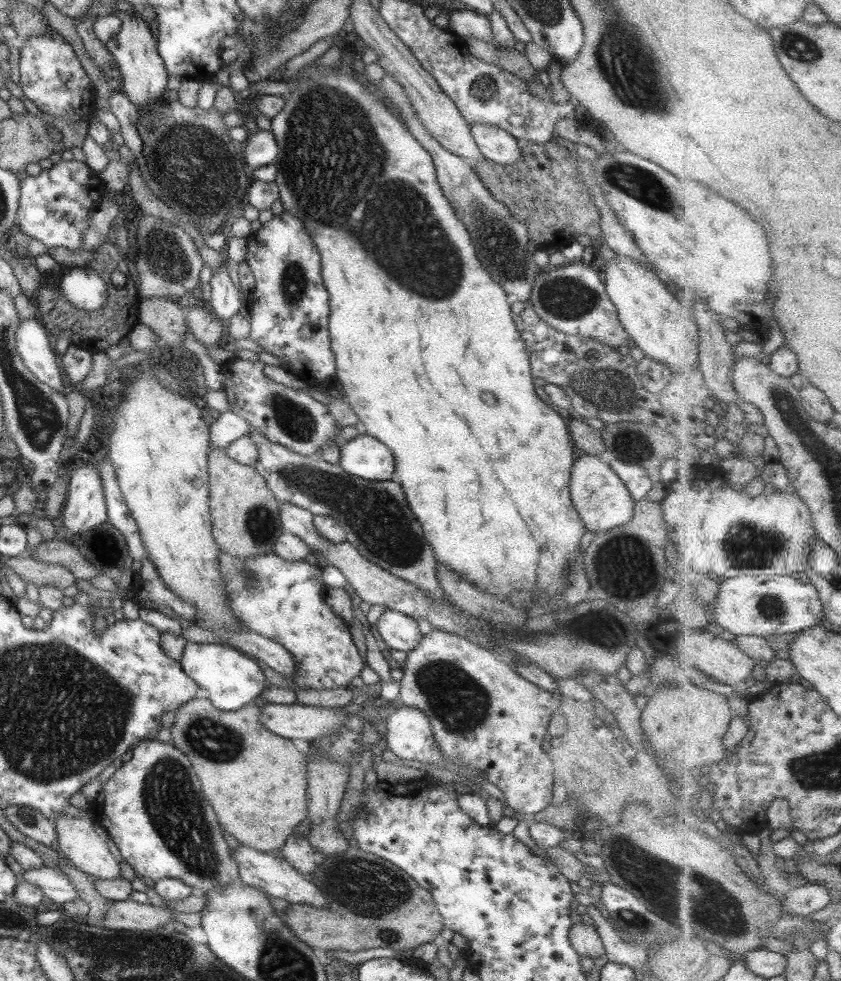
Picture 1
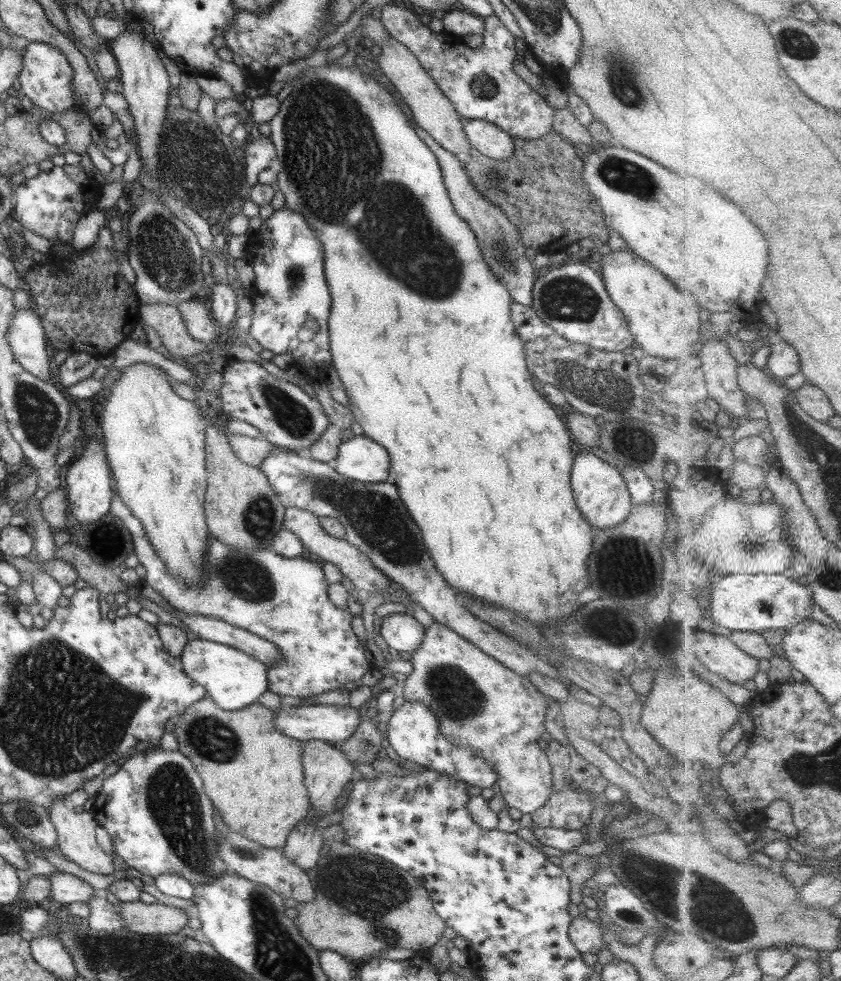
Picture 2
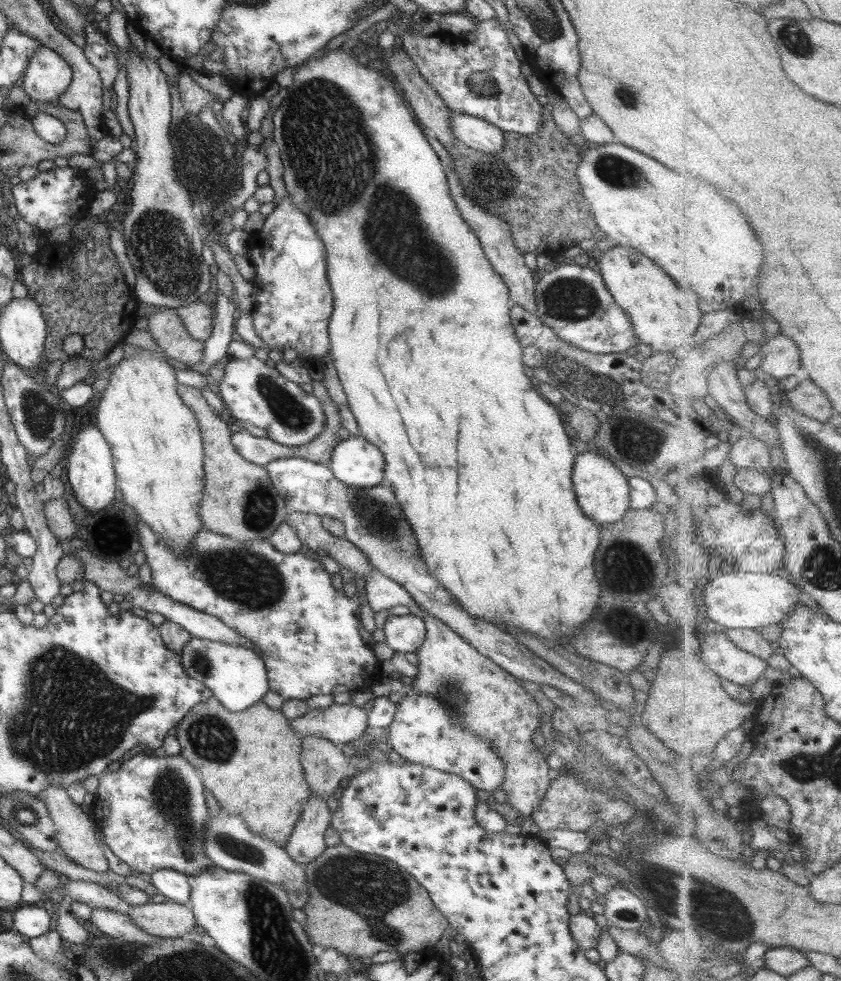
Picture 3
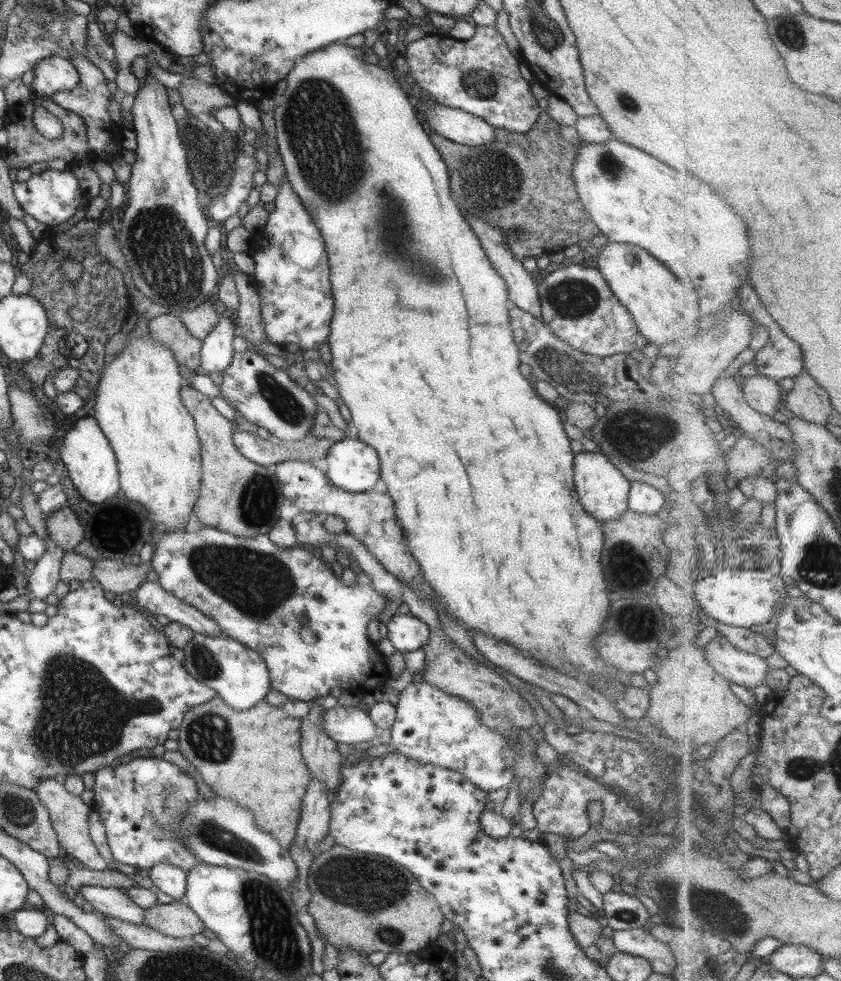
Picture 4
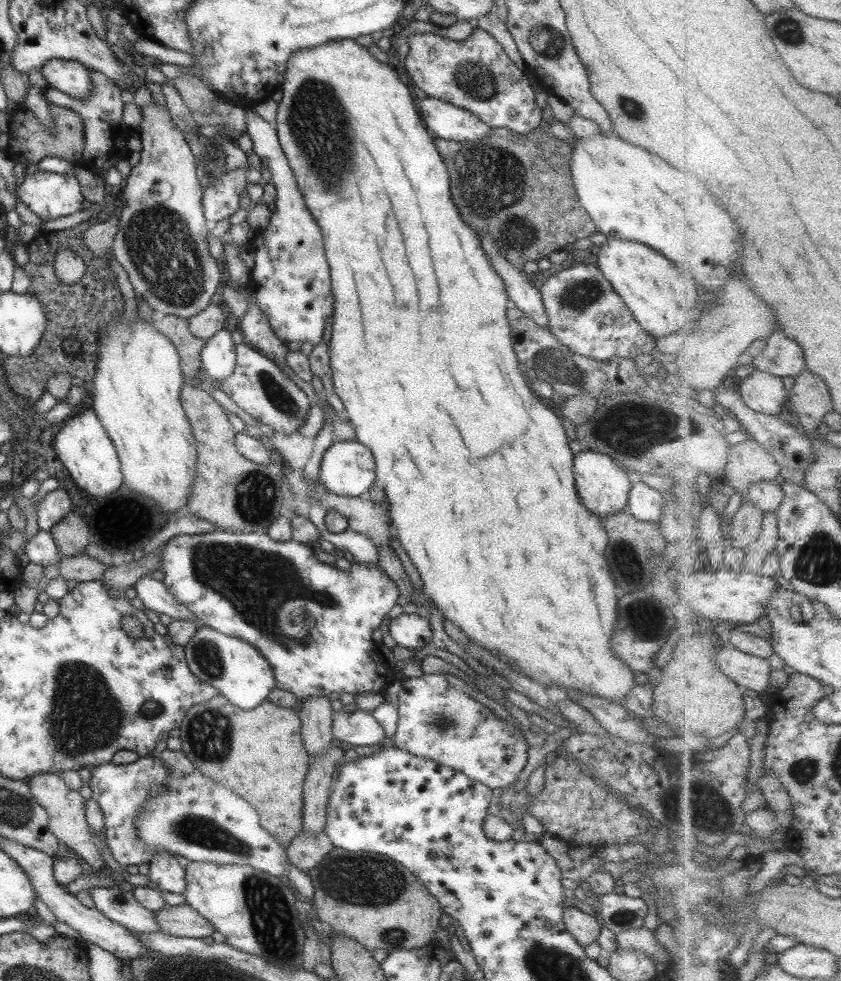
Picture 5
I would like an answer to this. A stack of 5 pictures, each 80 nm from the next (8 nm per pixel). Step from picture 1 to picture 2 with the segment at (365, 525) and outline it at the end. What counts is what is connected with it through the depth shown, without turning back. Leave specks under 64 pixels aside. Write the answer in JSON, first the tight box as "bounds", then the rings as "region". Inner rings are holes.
{"bounds":[257,447,571,688],"region":[[[273,447],[257,467],[284,507],[298,508],[317,517],[337,519],[345,528],[344,539],[362,552],[377,570],[397,584],[409,596],[409,600],[425,610],[435,623],[455,632],[455,635],[479,648],[483,654],[498,660],[499,664],[522,679],[526,679],[529,672],[537,672],[561,682],[565,688],[571,686],[569,681],[559,676],[555,667],[521,646],[515,639],[475,619],[461,605],[455,591],[443,580],[427,554],[421,531],[403,506],[394,484],[387,481],[360,483],[340,475],[332,464],[281,447]]]}

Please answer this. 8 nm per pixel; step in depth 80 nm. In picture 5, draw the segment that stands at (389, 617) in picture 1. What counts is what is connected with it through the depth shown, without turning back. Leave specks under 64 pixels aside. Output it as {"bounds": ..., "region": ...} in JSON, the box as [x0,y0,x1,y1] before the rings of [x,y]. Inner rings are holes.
{"bounds":[385,614,432,650],"region":[[[399,614],[390,620],[385,631],[397,646],[405,649],[420,650],[431,642],[432,634],[428,620],[417,614]]]}

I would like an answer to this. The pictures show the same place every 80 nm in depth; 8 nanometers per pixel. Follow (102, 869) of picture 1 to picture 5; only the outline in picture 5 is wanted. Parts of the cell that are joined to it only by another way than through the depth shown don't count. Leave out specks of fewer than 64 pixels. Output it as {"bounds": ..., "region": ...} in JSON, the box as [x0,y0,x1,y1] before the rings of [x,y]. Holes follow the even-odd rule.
{"bounds":[27,773,103,872],"region":[[[51,773],[34,774],[27,782],[31,796],[39,806],[43,807],[48,814],[48,829],[59,842],[63,842],[69,850],[73,850],[81,862],[89,865],[95,872],[103,867],[103,859],[100,857],[98,848],[93,845],[90,830],[84,815],[84,799],[78,791],[71,790],[66,784]]]}

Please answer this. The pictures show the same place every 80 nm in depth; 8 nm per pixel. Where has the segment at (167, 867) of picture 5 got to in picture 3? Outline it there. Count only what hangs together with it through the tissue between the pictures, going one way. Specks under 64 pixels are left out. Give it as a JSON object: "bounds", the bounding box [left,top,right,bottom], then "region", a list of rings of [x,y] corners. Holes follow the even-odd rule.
{"bounds":[150,868,189,904],"region":[[[162,868],[150,874],[150,884],[158,894],[179,904],[189,902],[189,884],[186,875]]]}

